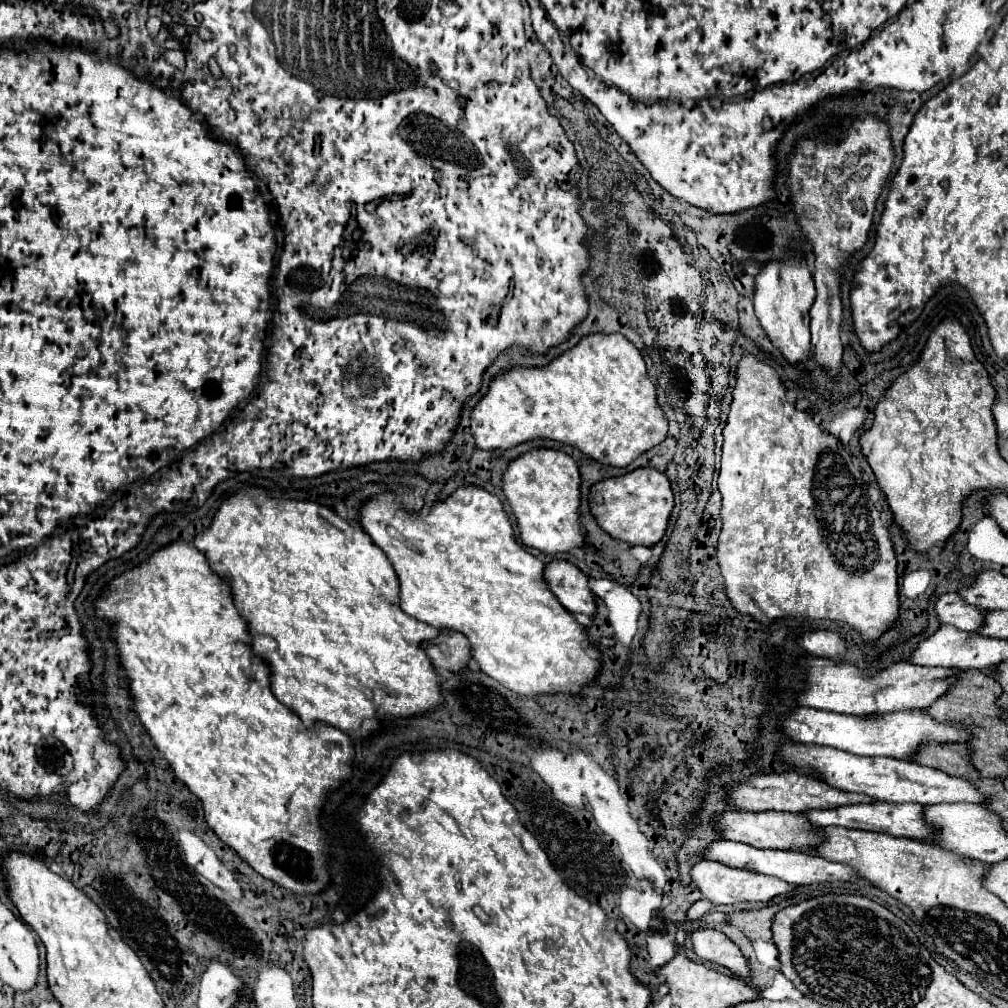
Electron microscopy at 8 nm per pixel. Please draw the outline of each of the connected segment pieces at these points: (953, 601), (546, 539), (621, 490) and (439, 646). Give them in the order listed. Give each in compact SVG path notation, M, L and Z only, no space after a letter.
M943 594L935 602L935 614L941 624L951 624L959 630L975 632L983 624L983 612L975 606L967 606L959 594Z
M533 448L507 464L501 488L525 546L539 548L547 554L583 546L585 530L579 524L579 484L581 476L575 460L555 448Z
M637 468L617 478L607 478L591 488L591 514L597 524L613 538L631 546L653 546L661 540L669 514L673 510L673 492L669 480L657 468Z
M439 630L439 636L435 642L425 642L423 650L431 658L433 666L445 668L449 672L457 672L467 666L467 660L471 656L469 642L463 634L453 630Z

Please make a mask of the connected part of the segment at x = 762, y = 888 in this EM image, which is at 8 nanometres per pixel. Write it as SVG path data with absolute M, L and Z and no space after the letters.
M701 860L691 866L691 880L697 882L699 892L717 906L719 904L735 904L735 902L769 902L775 896L785 894L795 888L795 886L791 886L779 878L773 878L773 876L763 876L763 874L741 870L741 868L729 868L719 862L707 862L707 860Z

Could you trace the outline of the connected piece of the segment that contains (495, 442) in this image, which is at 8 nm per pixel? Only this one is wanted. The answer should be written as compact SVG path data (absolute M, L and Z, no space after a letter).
M597 332L581 338L577 346L565 350L547 366L511 366L499 372L471 412L471 434L483 450L511 448L519 442L549 438L575 446L603 464L627 466L641 452L667 438L667 420L657 406L655 386L647 376L641 352L623 334Z

